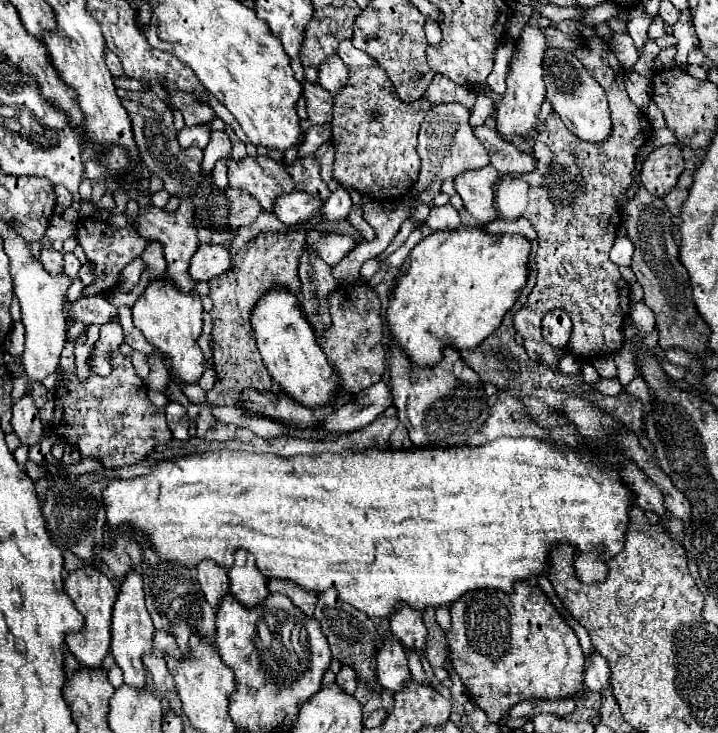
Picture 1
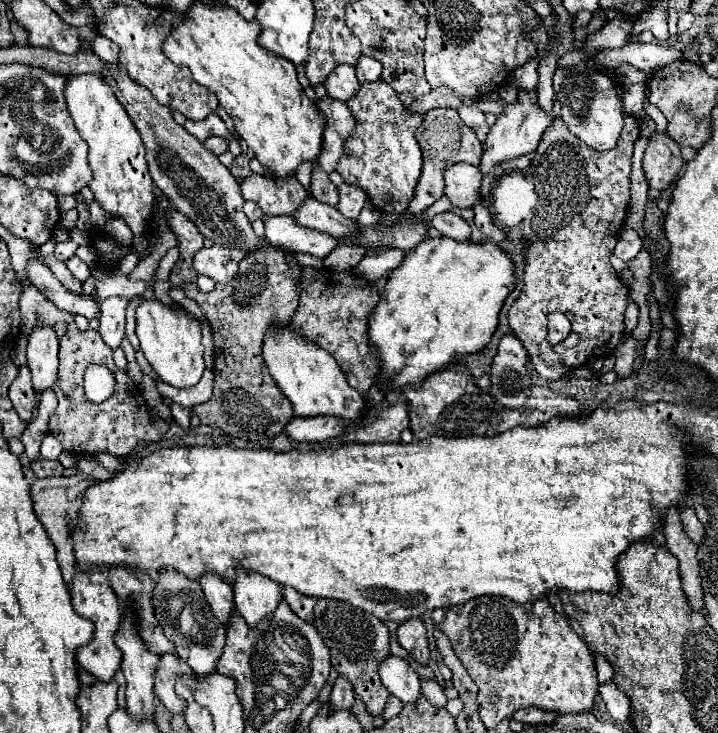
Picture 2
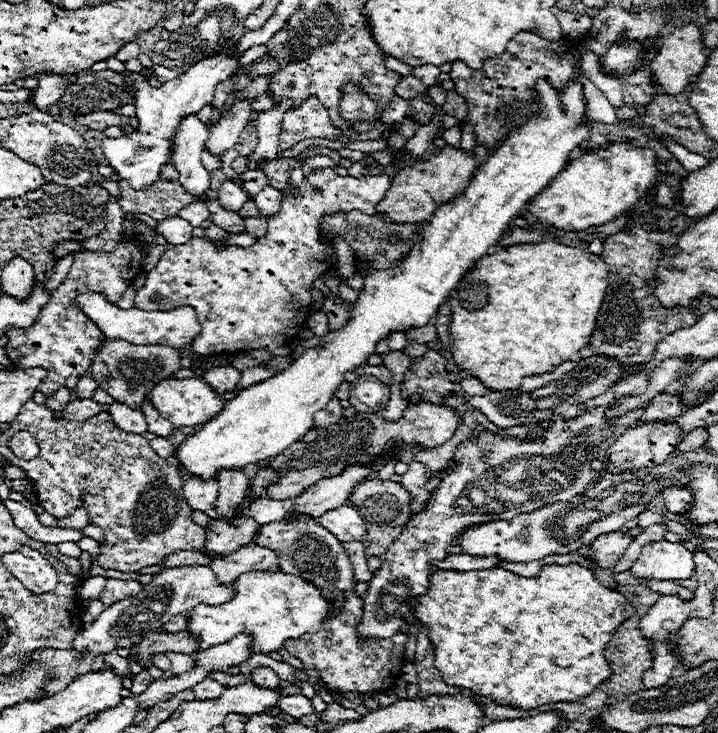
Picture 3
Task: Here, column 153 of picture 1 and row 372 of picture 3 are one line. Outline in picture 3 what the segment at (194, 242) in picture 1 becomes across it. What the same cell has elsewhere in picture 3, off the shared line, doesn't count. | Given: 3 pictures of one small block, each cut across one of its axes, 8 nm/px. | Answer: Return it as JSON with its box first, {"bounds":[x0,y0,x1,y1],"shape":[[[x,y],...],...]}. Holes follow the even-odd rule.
{"bounds":[202,366,240,396],"shape":[[[220,366],[220,368],[208,370],[208,372],[202,376],[202,380],[204,380],[206,384],[210,384],[210,388],[212,388],[216,394],[224,396],[226,392],[232,392],[232,390],[236,388],[236,384],[240,382],[240,372],[238,372],[236,368],[232,368],[232,366]]]}

